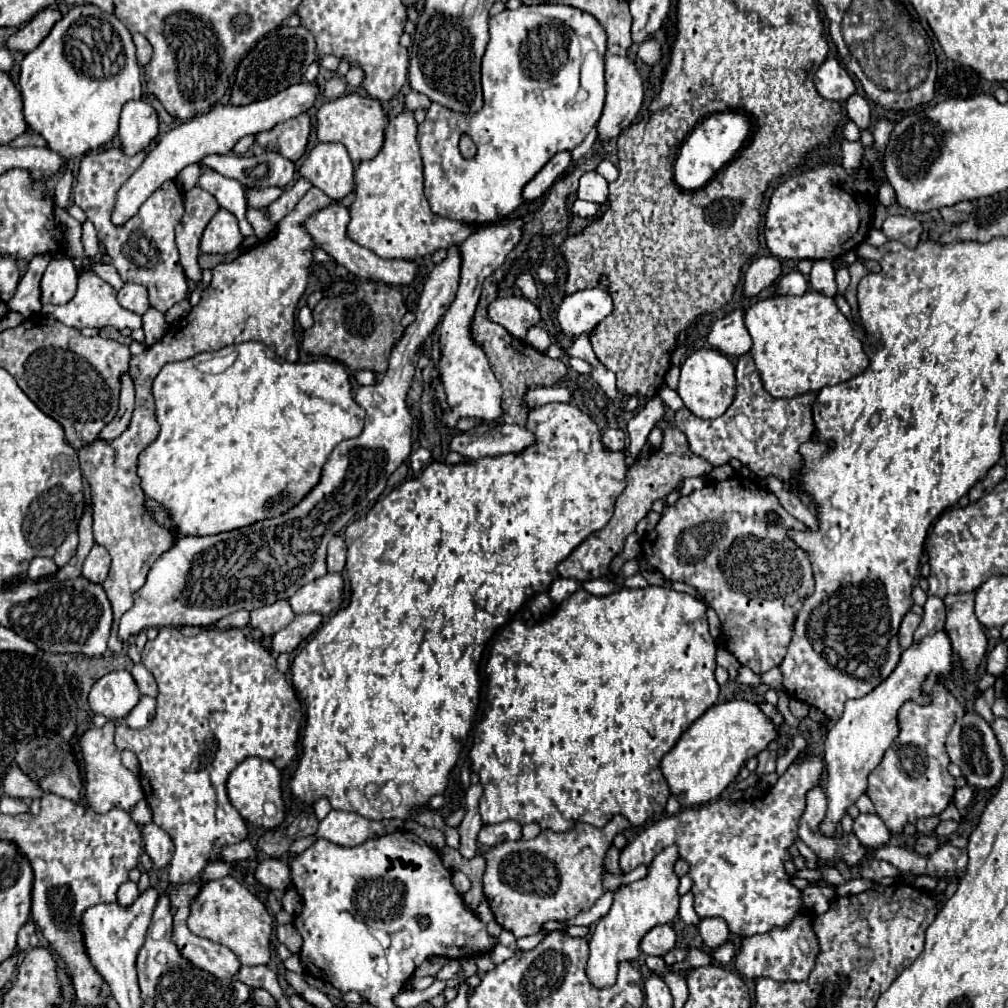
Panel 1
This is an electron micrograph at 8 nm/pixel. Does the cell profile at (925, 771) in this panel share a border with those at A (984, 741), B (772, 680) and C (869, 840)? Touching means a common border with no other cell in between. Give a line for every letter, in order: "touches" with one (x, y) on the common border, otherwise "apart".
A: touches (948, 734)
B: apart
C: touches (884, 823)

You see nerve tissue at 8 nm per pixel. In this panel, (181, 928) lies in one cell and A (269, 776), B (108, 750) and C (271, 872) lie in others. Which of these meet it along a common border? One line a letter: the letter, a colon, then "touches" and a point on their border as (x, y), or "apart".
A: touches (234, 769)
B: touches (113, 738)
C: apart

